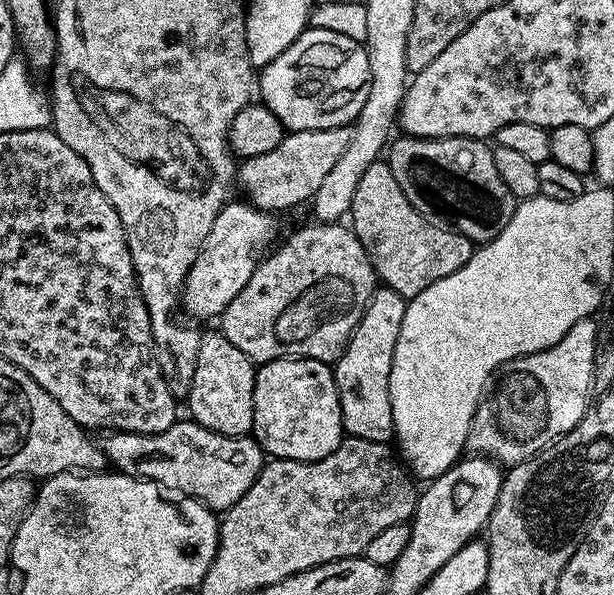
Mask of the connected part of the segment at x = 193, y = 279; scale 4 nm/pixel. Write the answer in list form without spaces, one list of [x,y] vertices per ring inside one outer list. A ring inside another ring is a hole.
[[[230,200],[219,211],[215,223],[211,223],[211,232],[203,239],[203,247],[191,263],[191,271],[185,276],[185,286],[181,289],[179,302],[182,310],[186,309],[193,317],[201,321],[220,318],[225,308],[247,287],[253,272],[262,260],[261,251],[277,233],[277,221],[272,212],[257,208],[244,200]]]

